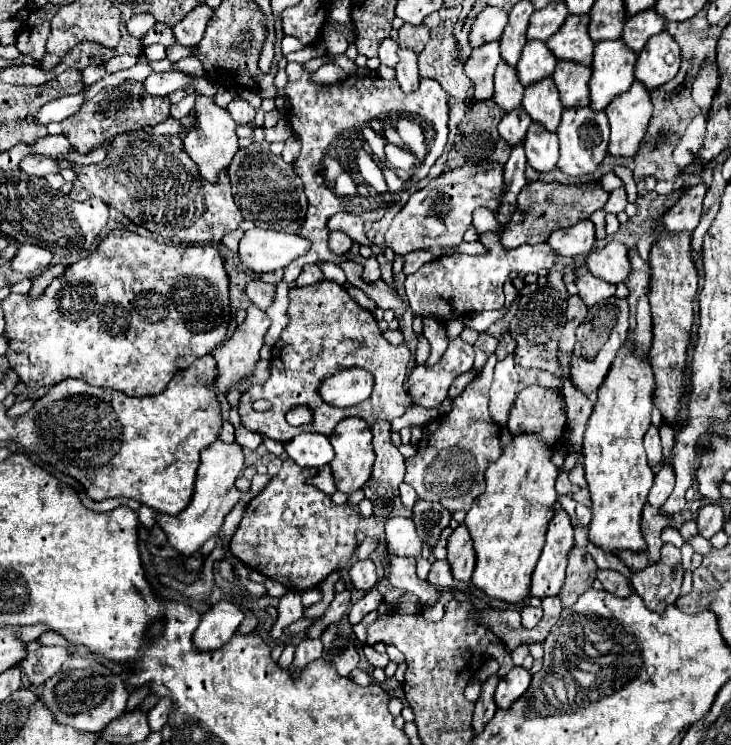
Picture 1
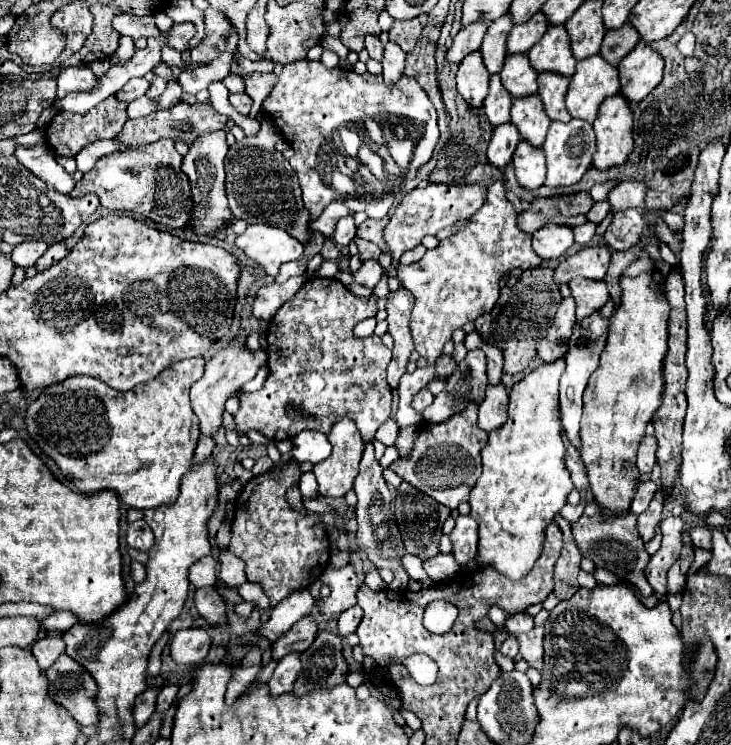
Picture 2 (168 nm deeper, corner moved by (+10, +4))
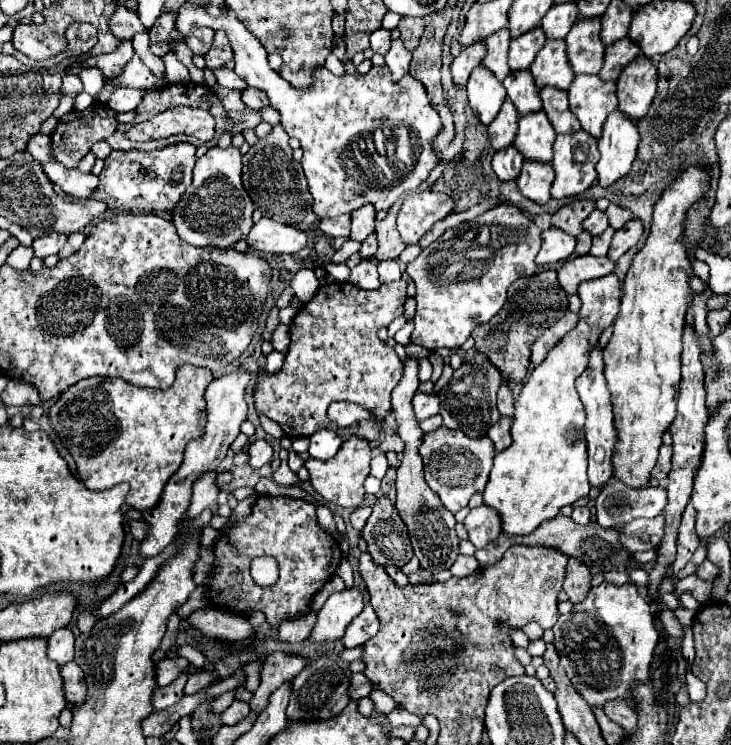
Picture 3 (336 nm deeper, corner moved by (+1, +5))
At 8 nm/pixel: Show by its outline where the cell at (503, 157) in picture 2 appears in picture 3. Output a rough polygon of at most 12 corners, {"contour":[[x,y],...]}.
{"contour":[[515,146],[495,152],[493,170],[499,180],[517,180],[525,158]]}

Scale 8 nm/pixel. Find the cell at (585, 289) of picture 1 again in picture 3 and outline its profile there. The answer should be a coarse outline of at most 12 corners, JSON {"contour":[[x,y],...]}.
{"contour":[[615,274],[533,368],[483,504],[529,534],[589,494],[573,386],[615,320]]}

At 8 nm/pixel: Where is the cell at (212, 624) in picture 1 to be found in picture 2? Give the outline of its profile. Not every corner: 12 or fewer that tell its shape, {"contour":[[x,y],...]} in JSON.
{"contour":[[206,629],[174,633],[170,657],[178,665],[198,665],[212,639]]}

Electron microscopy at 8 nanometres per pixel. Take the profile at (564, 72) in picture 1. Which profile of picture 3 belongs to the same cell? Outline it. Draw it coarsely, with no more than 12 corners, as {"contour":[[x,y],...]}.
{"contour":[[541,88],[543,110],[557,134],[581,128],[565,90]]}

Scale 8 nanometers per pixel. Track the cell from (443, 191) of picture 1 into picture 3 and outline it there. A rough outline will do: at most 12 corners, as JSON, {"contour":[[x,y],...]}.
{"contour":[[443,192],[407,196],[397,230],[419,244],[435,222],[455,208]]}

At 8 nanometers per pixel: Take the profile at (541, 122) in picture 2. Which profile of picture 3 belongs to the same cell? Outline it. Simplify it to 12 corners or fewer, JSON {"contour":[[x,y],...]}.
{"contour":[[545,112],[519,118],[513,144],[527,160],[551,162],[555,136]]}

